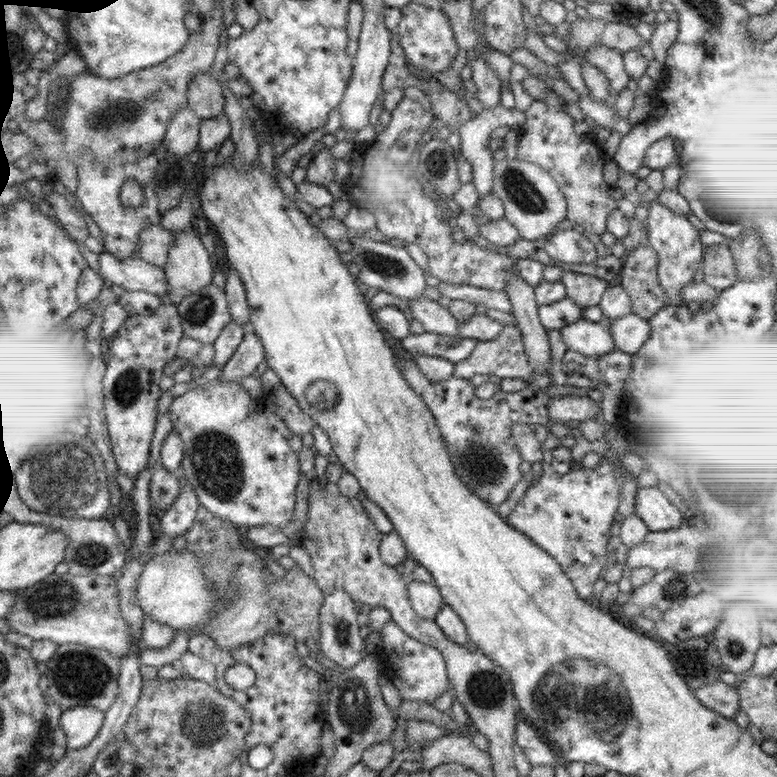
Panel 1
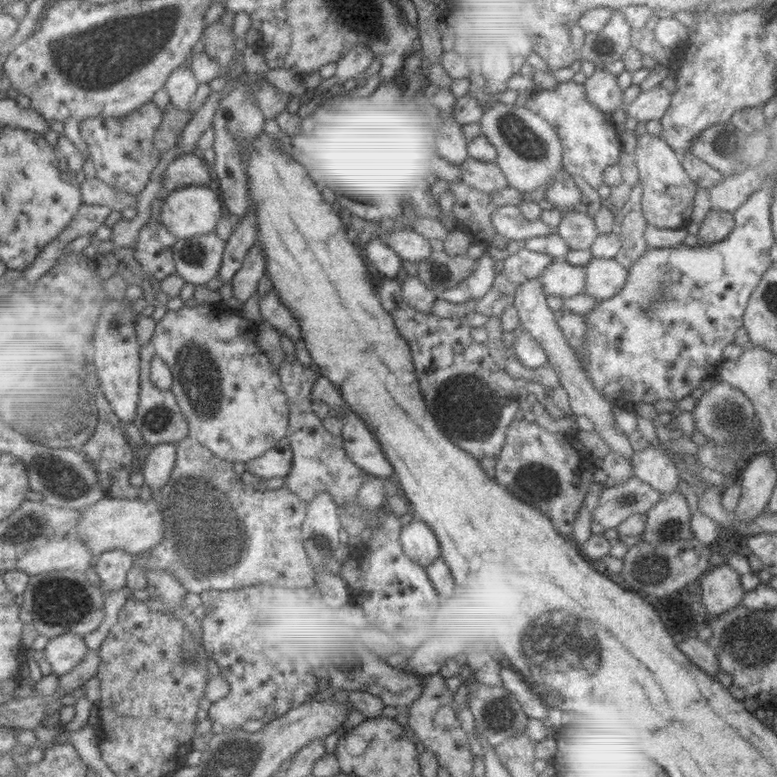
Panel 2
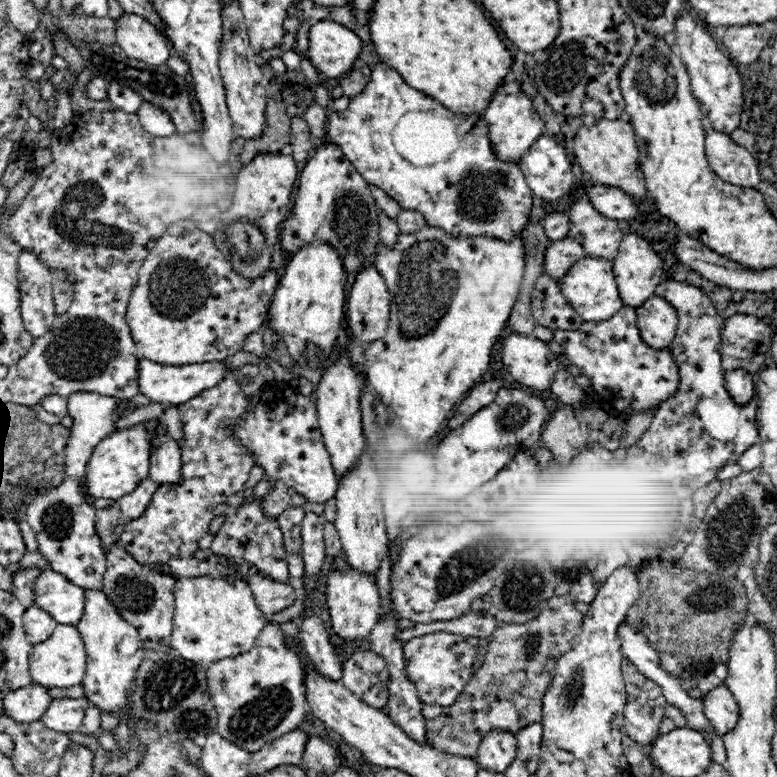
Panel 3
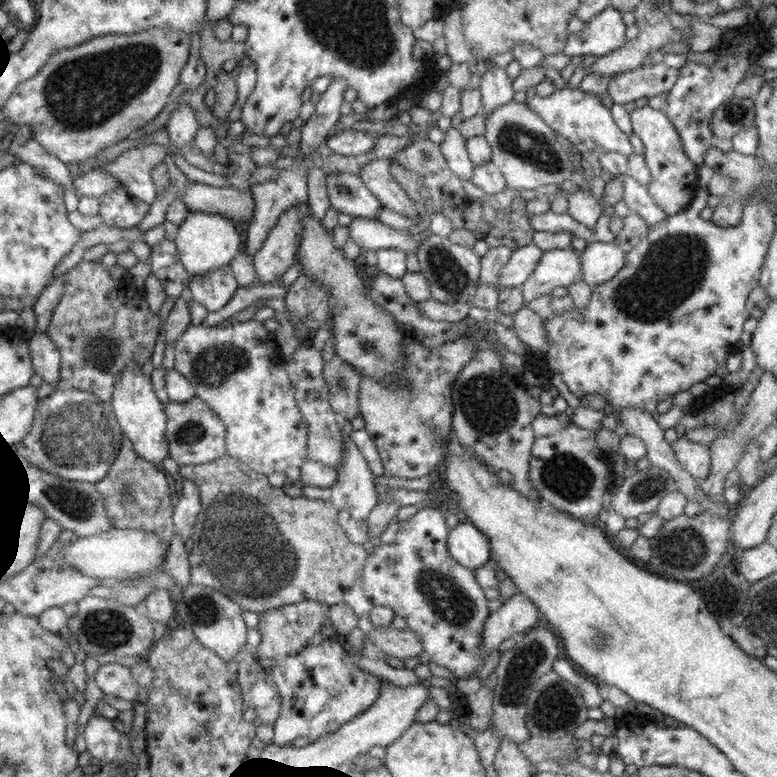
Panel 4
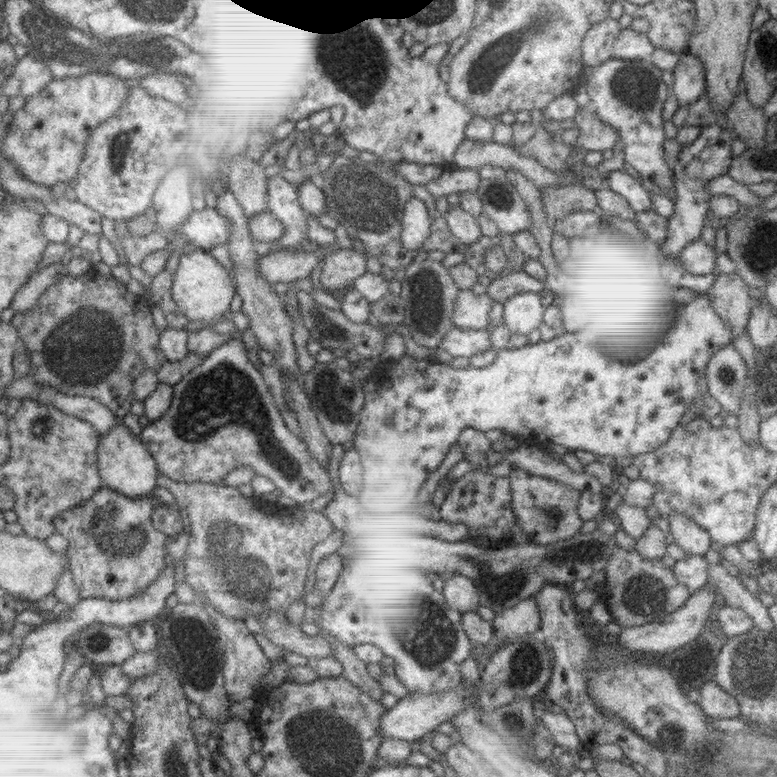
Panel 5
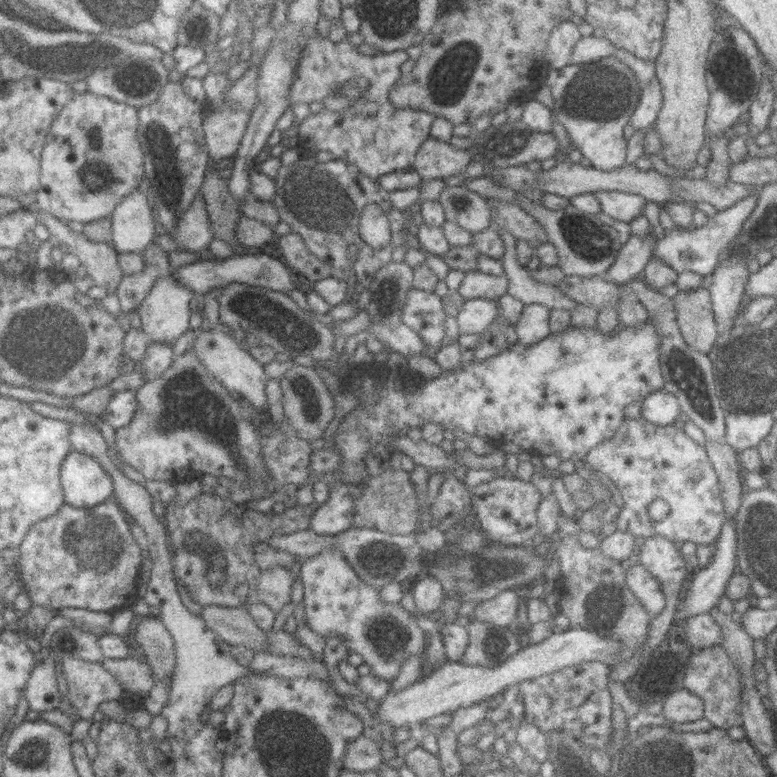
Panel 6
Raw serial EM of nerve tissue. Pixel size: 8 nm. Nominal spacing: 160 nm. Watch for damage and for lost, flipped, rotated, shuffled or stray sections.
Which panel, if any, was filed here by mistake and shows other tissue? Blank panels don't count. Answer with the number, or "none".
3

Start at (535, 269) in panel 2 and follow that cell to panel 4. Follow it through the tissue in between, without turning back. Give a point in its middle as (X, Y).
(521, 265)

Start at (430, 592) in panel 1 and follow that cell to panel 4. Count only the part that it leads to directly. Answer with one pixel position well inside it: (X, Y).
(467, 546)

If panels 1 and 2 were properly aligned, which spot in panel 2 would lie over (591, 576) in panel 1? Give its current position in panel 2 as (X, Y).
(577, 523)

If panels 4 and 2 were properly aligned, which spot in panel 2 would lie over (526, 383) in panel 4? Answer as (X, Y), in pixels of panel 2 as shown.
(503, 389)

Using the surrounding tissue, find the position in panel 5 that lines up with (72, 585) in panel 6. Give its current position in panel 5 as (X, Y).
(108, 582)

